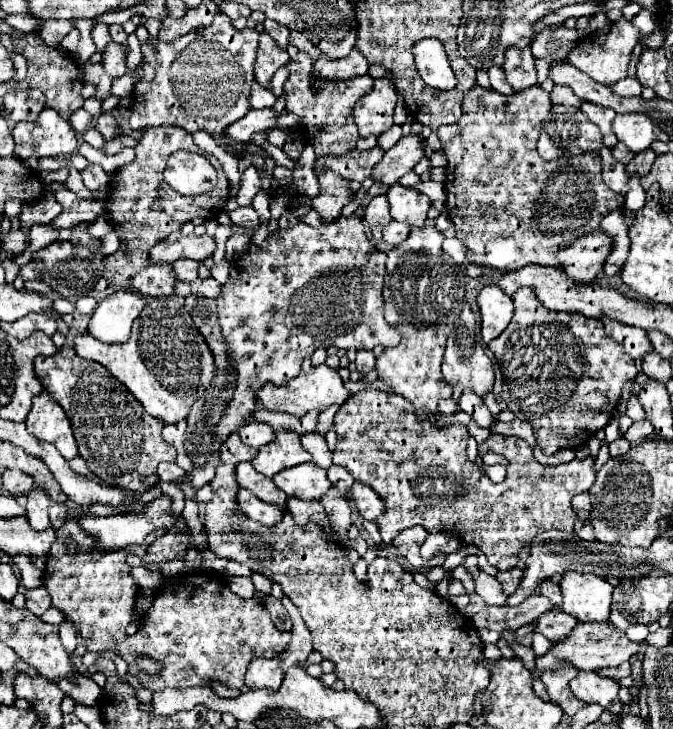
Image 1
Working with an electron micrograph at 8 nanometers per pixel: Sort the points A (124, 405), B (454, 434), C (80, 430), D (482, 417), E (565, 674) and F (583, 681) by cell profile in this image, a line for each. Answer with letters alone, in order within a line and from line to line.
A C
B
D
E
F

